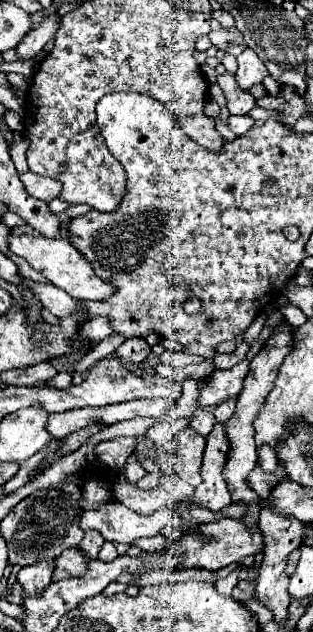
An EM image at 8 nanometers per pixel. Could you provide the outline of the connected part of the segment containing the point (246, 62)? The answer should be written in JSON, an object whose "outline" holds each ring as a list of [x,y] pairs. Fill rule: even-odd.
{"outline":[[[246,48],[240,56],[238,56],[238,72],[236,72],[236,80],[238,86],[242,90],[250,90],[256,84],[262,84],[262,80],[268,76],[268,70],[264,66],[264,62],[254,54],[254,50]]]}

